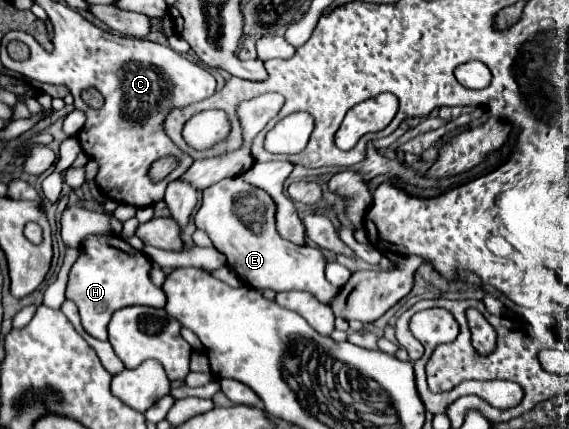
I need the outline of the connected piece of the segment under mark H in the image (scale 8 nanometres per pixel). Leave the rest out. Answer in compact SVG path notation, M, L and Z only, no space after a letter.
M88 236L88 238L84 238L80 258L78 258L78 260L74 262L74 266L72 266L70 280L68 280L68 288L66 288L66 296L78 306L78 312L80 312L84 330L86 330L88 334L92 334L94 338L98 338L98 340L108 340L106 328L108 328L110 316L112 316L118 308L134 306L134 304L164 308L166 296L162 294L162 290L160 290L158 286L154 286L154 284L150 282L150 276L148 276L150 268L152 268L152 264L150 264L148 256L142 254L140 250L134 250L132 246L128 246L122 238L116 238L116 236Z

